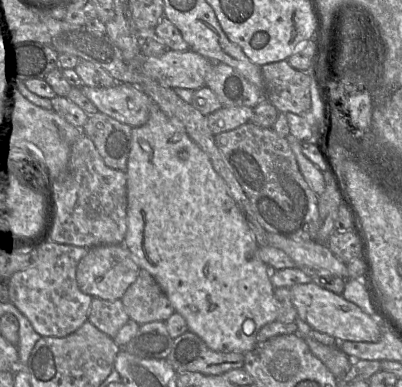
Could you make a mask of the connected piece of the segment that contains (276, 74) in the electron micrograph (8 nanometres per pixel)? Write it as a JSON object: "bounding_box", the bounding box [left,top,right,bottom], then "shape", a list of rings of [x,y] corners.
{"bounding_box":[261,60,312,115],"shape":[[[287,60],[261,66],[265,97],[281,113],[306,115],[311,108],[312,73],[293,68]]]}

